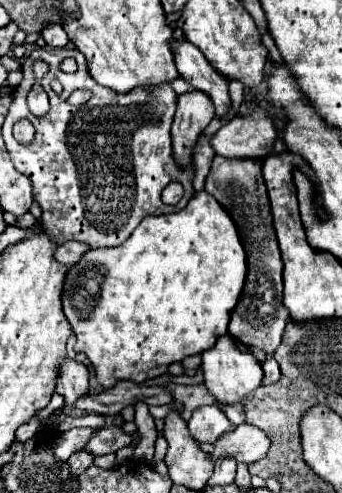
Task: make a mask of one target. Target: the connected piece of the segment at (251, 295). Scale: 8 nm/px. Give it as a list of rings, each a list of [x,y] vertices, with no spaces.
[[[215,155],[211,163],[211,171],[205,179],[205,191],[213,195],[221,207],[231,215],[239,233],[247,233],[245,253],[247,253],[247,279],[237,307],[233,309],[229,321],[229,333],[247,345],[249,349],[261,347],[267,357],[273,357],[273,351],[281,343],[283,329],[289,321],[289,311],[283,307],[283,263],[279,255],[277,235],[273,229],[271,205],[267,197],[267,187],[261,175],[259,159],[225,159]]]

